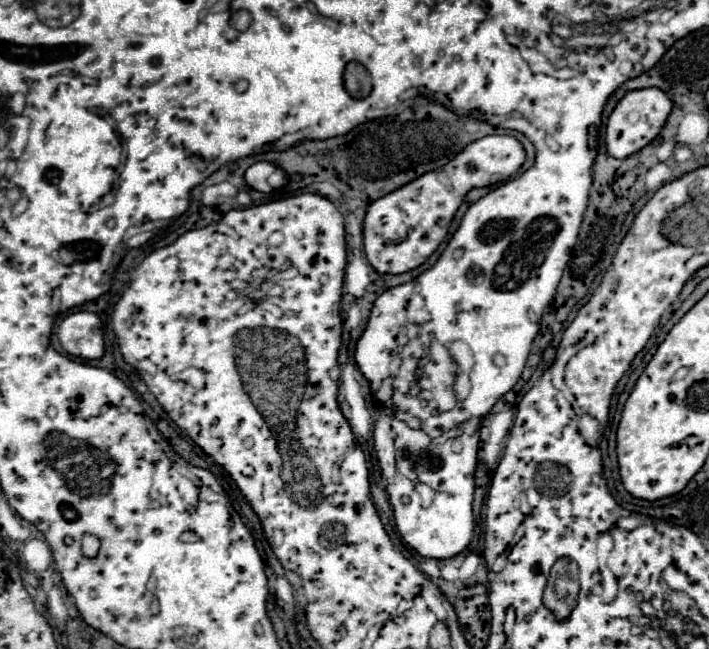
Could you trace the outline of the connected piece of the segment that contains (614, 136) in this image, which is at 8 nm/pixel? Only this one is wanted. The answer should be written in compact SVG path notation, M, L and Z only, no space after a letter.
M656 87L628 91L608 117L608 125L606 125L608 155L614 159L624 159L646 147L660 133L660 127L664 125L668 113L670 113L670 99L666 99L664 91L658 91Z

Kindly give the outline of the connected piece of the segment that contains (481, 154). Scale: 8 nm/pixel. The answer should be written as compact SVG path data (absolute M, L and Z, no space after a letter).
M488 135L488 137L482 137L474 143L470 143L466 149L462 149L444 167L428 171L422 177L418 177L418 179L402 185L400 189L376 199L374 203L370 203L370 207L366 211L366 219L364 219L364 253L370 261L370 265L378 273L392 273L392 275L404 273L404 271L410 271L410 269L416 269L418 265L422 265L438 249L438 245L446 237L448 227L450 227L460 203L464 201L466 193L474 187L486 187L486 185L506 181L508 177L512 177L522 167L524 159L526 159L524 149L514 137L510 137L510 135Z

